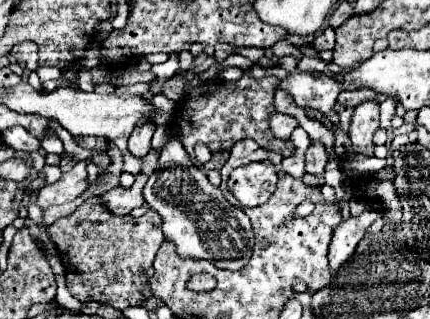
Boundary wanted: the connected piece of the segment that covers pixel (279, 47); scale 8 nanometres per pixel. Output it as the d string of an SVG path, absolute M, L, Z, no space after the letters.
M287 40L278 41L270 48L270 50L272 51L273 55L277 56L279 59L291 55L294 56L297 61L299 61L303 57L303 54L293 45L289 44Z

